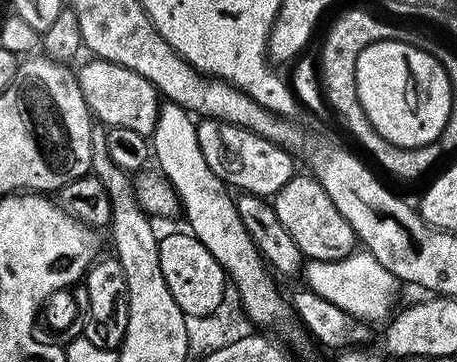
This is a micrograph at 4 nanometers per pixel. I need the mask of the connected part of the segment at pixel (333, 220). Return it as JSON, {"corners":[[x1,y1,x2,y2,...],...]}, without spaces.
{"corners":[[297,173,273,197,278,220,293,237,303,255,311,261,343,259,356,250,355,231,343,217,319,180,307,173]]}

